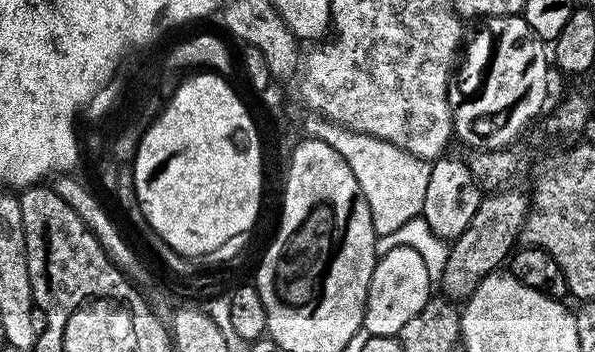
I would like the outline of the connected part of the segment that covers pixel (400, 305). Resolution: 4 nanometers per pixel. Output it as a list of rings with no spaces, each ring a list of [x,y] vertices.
[[[395,248],[380,255],[369,285],[364,329],[369,330],[370,335],[400,335],[403,324],[407,324],[411,316],[415,316],[431,301],[429,285],[431,285],[429,273],[423,265],[423,259],[419,257],[419,252],[415,252],[415,248]]]

